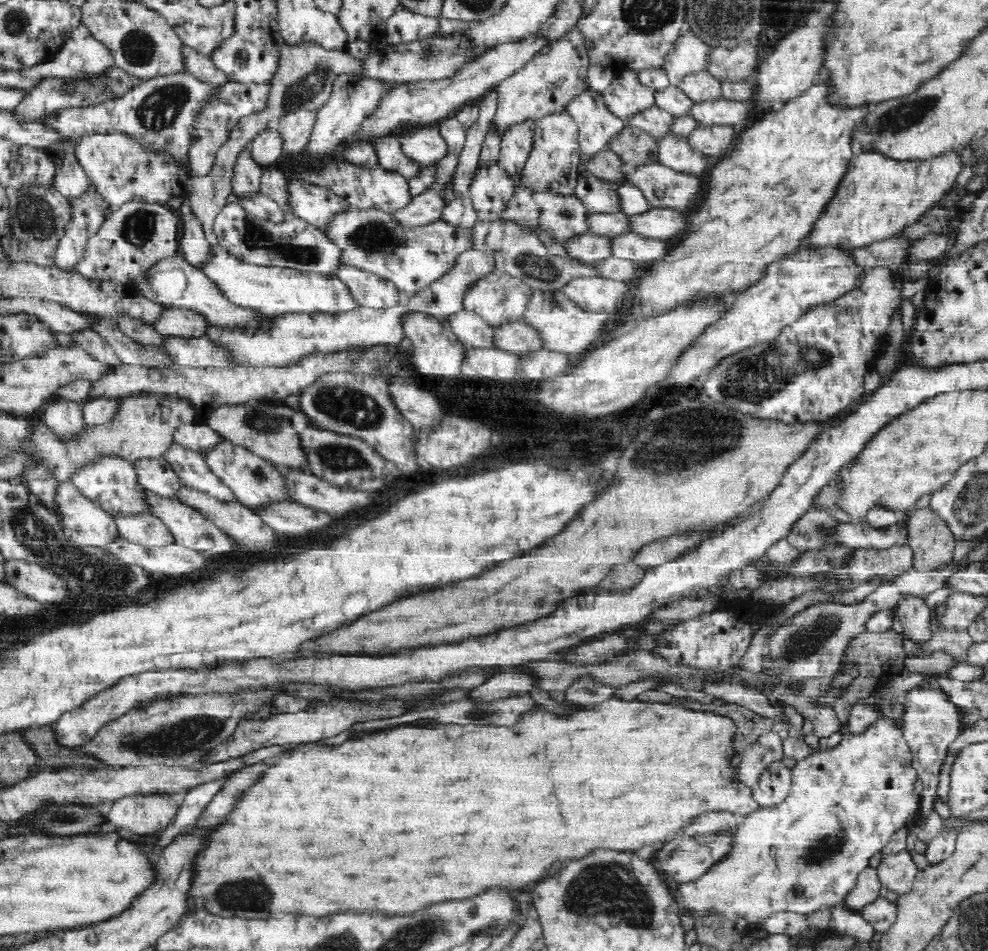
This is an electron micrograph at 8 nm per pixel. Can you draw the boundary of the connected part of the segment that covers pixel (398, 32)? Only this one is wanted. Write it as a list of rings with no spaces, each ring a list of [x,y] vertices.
[[[402,5],[390,16],[386,24],[389,45],[421,41],[440,32],[440,16],[427,17],[410,12]]]

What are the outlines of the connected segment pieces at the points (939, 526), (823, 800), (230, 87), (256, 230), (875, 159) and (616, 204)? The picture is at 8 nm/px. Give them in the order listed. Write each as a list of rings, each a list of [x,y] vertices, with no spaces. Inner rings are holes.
[[[912,507],[906,512],[908,545],[914,550],[913,570],[929,571],[951,565],[955,536],[948,523],[932,507]]]
[[[882,714],[864,732],[844,733],[834,748],[796,761],[791,768],[791,789],[783,803],[758,807],[745,815],[732,832],[728,856],[696,879],[668,888],[678,915],[694,921],[710,916],[735,921],[742,918],[758,924],[775,912],[812,914],[819,908],[843,903],[856,888],[860,872],[875,863],[890,837],[902,827],[911,828],[916,823],[921,795],[914,791],[918,778],[912,759],[912,751],[897,720]]]
[[[233,80],[216,89],[218,89],[220,100],[216,100],[216,104],[212,104],[199,116],[197,133],[201,140],[191,148],[190,175],[192,176],[206,176],[214,166],[215,154],[228,140],[231,130],[237,126],[239,120],[267,111],[271,102],[272,85],[268,81],[241,83]]]
[[[230,201],[217,214],[215,226],[219,245],[235,257],[250,264],[314,271],[332,275],[342,266],[342,250],[328,237],[324,229],[292,216],[278,224],[248,213],[240,203]]]
[[[874,147],[854,155],[850,171],[840,182],[834,198],[808,236],[810,247],[842,247],[852,250],[885,240],[918,222],[956,184],[964,168],[964,152],[947,150],[940,156],[918,160],[899,160]]]
[[[581,172],[574,196],[582,201],[582,204],[590,213],[616,213],[620,212],[620,208],[622,208],[622,199],[620,199],[620,193],[618,193],[618,186],[598,179],[591,172]]]

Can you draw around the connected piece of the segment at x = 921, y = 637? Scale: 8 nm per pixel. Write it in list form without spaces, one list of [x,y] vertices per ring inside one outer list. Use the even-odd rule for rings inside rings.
[[[901,596],[896,602],[896,612],[906,638],[914,643],[926,642],[932,636],[932,611],[924,597]]]

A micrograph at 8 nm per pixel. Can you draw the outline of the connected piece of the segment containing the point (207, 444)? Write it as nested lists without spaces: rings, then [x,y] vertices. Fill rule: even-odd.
[[[181,424],[173,436],[173,444],[179,444],[189,451],[198,452],[204,457],[208,452],[222,444],[224,438],[218,431],[212,429],[208,424]]]

